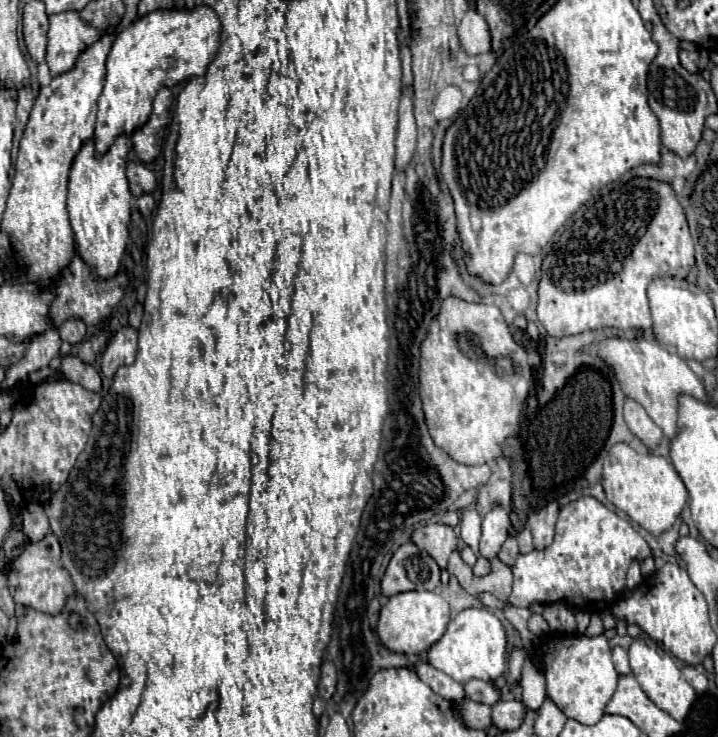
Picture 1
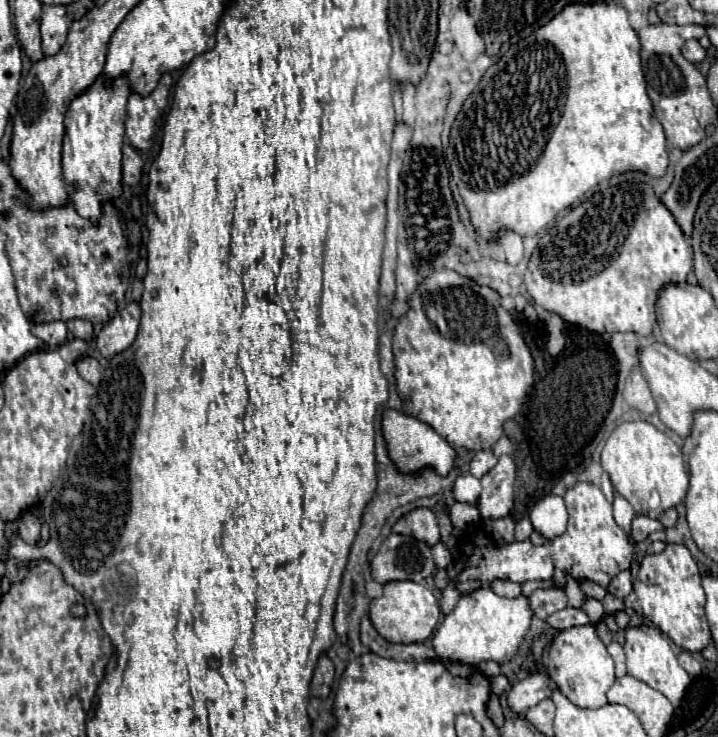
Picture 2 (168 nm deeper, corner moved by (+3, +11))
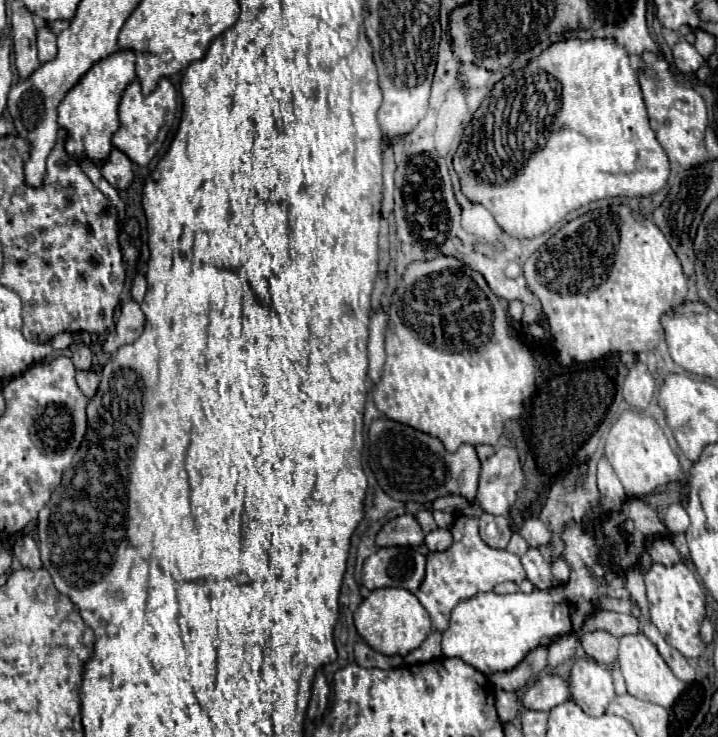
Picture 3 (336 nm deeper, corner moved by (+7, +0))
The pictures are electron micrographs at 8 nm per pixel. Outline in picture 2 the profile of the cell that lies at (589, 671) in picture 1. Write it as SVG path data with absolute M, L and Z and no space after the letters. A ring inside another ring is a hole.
M587 599L583 611L591 619L591 623L581 625L581 627L569 627L563 629L551 643L549 647L549 659L547 659L547 673L555 681L557 689L577 707L583 709L597 709L607 703L607 689L615 681L615 665L611 655L607 653L607 647L597 635L595 625L603 621L603 605L595 599Z

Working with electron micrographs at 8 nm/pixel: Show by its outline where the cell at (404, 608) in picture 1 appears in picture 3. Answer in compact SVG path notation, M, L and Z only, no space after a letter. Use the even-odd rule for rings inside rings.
M377 588L373 590L353 612L355 628L359 636L377 652L385 656L405 656L411 650L419 648L421 642L431 632L431 618L427 610L421 606L417 596L413 596L405 588Z

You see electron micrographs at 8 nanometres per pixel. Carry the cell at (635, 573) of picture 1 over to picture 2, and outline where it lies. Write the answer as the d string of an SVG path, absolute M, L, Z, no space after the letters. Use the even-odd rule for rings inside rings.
M617 495L615 501L613 501L613 515L615 515L617 525L625 531L629 543L633 543L633 537L631 537L631 521L635 517L635 511L631 509L631 505L621 495Z

